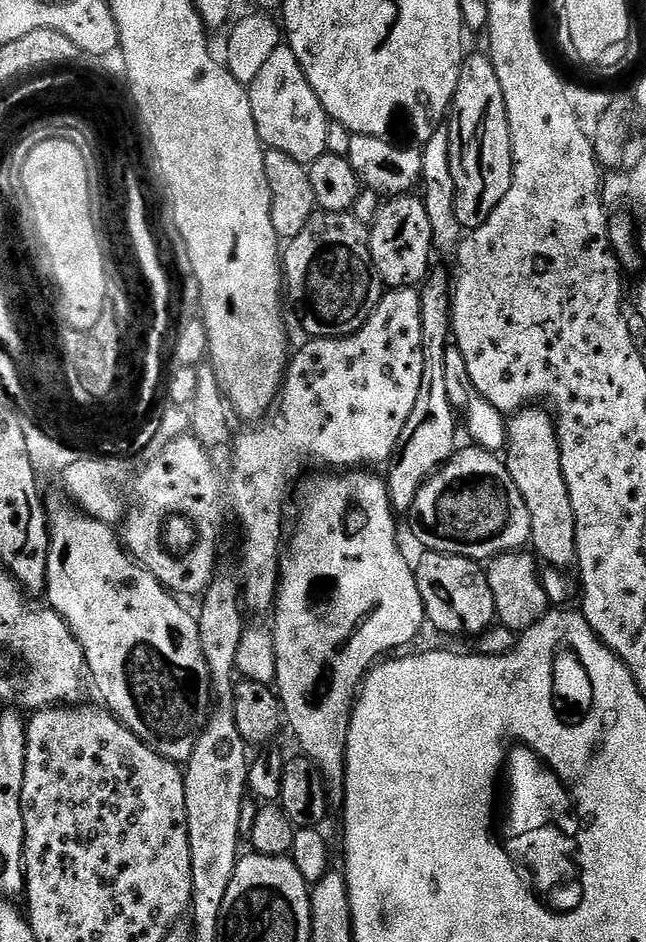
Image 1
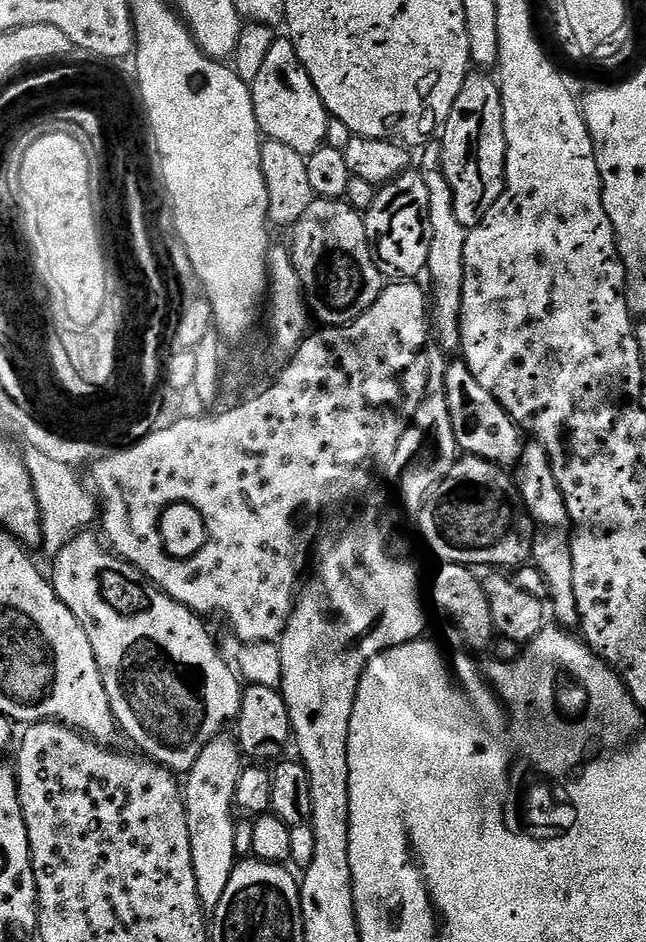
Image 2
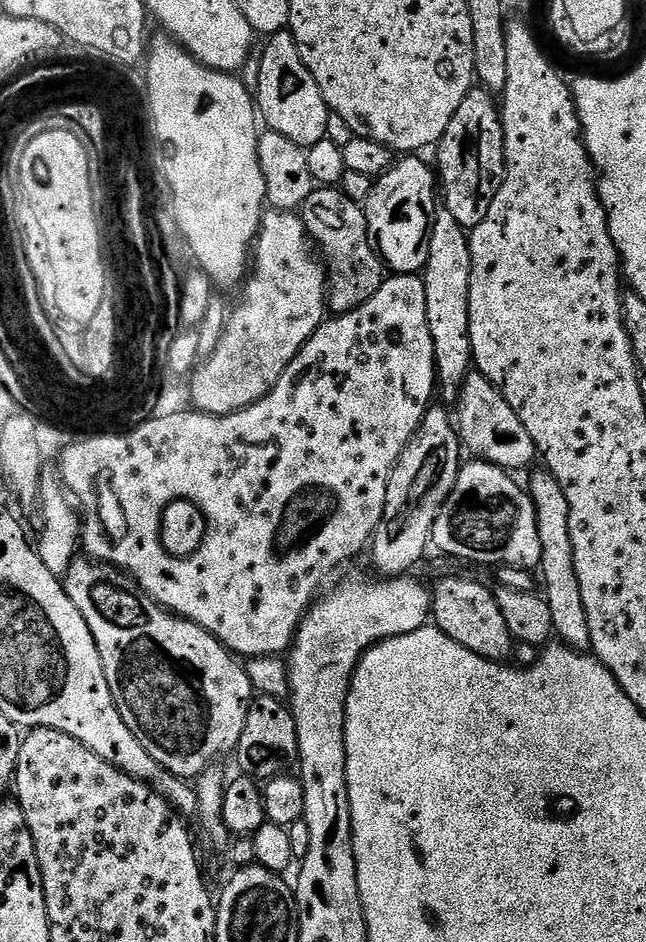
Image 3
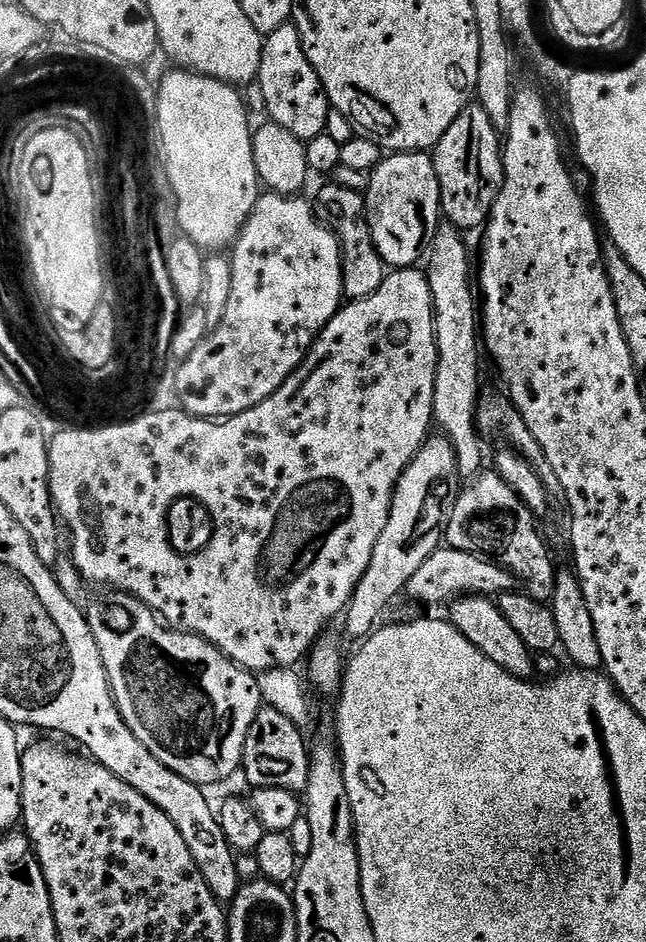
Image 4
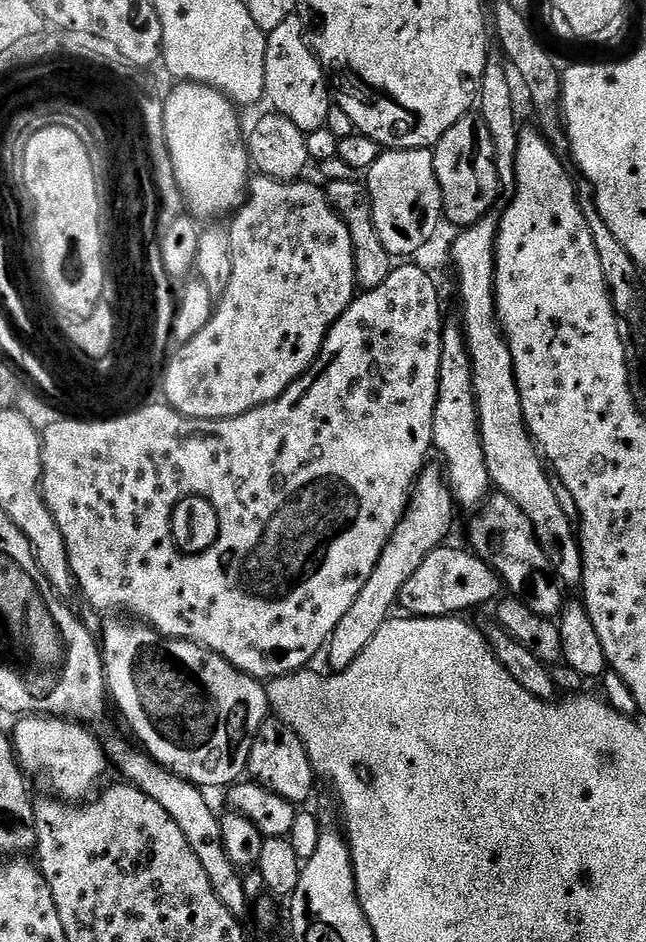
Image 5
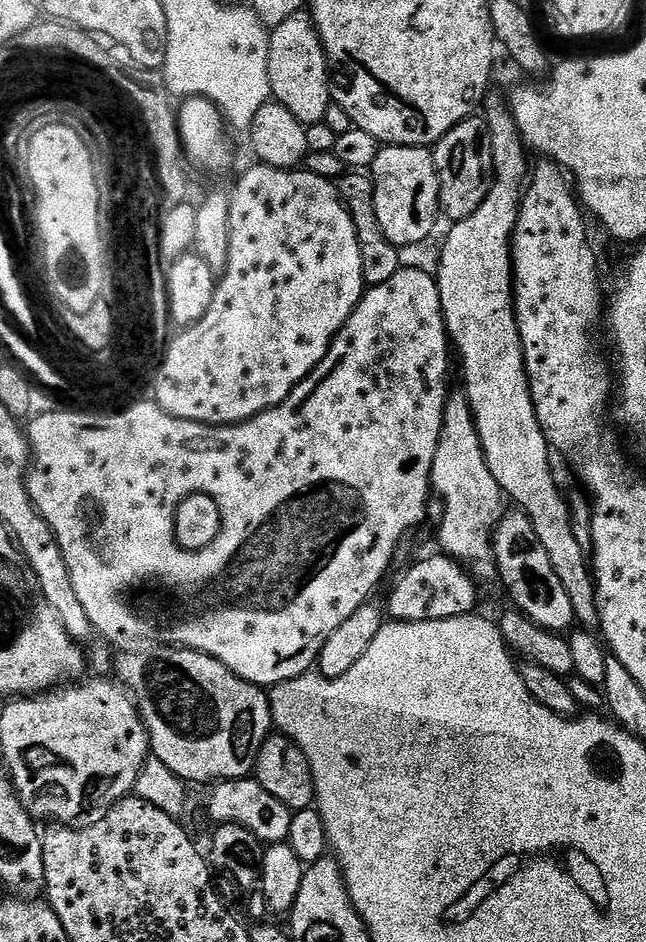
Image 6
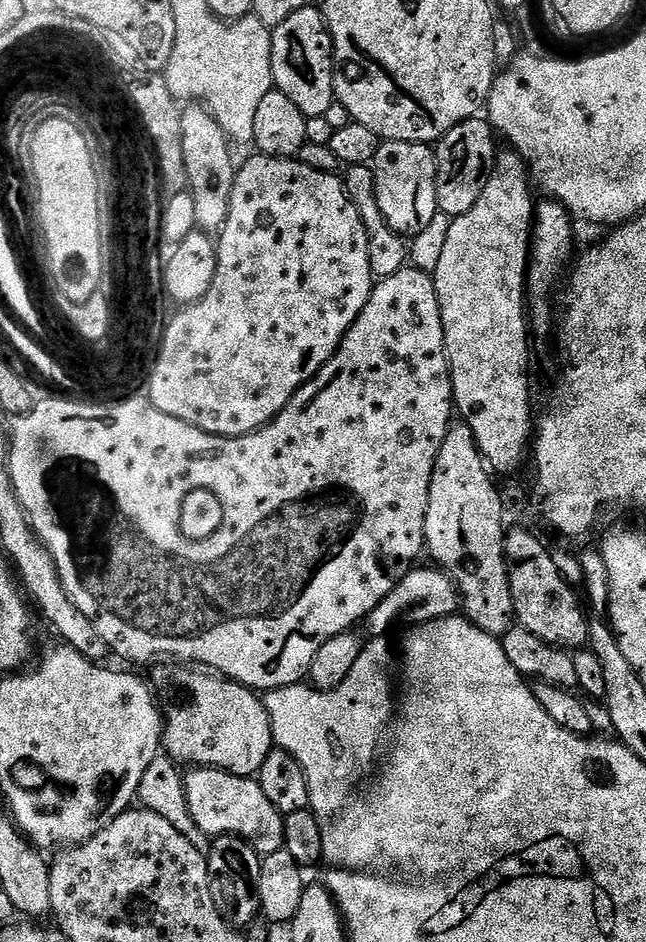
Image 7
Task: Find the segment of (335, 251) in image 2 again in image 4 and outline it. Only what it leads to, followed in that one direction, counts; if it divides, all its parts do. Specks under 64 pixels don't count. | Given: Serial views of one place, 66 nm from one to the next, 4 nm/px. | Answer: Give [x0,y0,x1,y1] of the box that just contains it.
[312,182,386,301]

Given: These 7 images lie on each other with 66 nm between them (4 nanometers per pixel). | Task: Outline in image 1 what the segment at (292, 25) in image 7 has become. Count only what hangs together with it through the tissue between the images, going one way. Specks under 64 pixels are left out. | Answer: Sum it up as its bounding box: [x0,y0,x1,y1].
[247,48,330,166]

